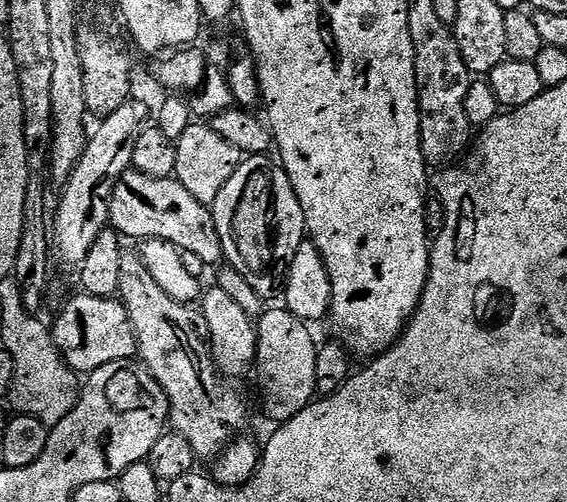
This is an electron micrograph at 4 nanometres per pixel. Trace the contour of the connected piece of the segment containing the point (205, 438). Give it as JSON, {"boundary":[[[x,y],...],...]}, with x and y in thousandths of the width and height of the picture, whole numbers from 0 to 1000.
{"boundary":[[[219,500],[213,508],[213,564],[206,592],[217,602],[235,643],[245,693],[243,717],[257,727],[270,755],[277,755],[277,763],[291,779],[298,803],[300,853],[333,875],[333,890],[340,890],[346,912],[384,910],[395,890],[423,869],[422,853],[436,839],[436,807],[429,801],[427,787],[407,769],[413,765],[395,755],[379,729],[379,715],[372,707],[369,651],[362,643],[356,614],[342,606],[312,604],[312,596],[298,596],[298,588],[291,588],[291,580],[277,572],[270,548],[263,548],[256,524],[238,500]]]}

